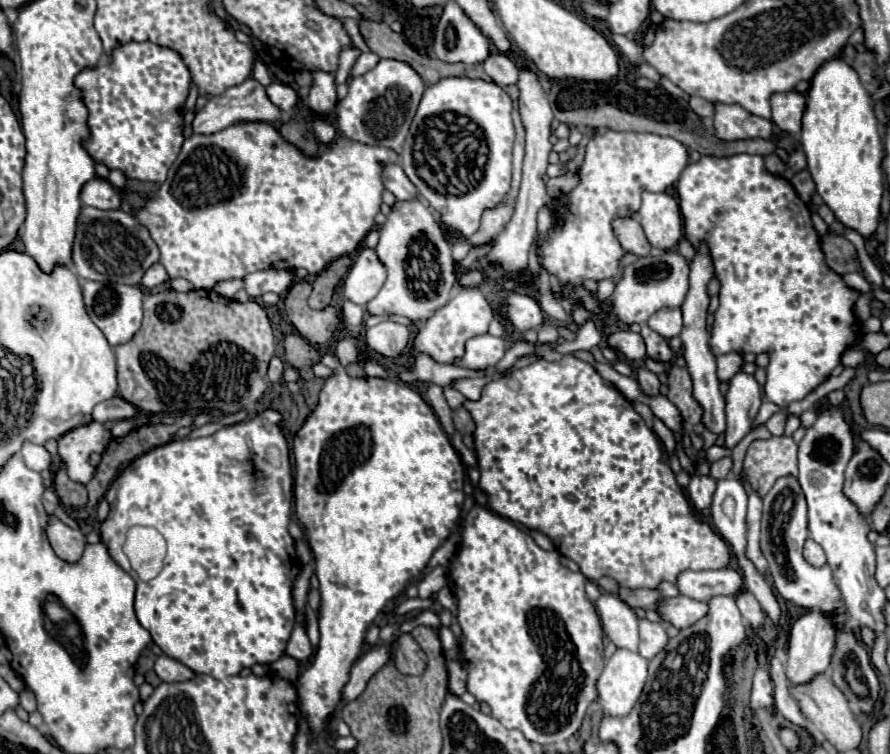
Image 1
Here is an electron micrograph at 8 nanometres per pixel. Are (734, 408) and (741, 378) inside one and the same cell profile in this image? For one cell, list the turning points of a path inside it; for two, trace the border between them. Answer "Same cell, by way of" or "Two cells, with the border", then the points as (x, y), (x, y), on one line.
Same cell, by way of (743, 397)

